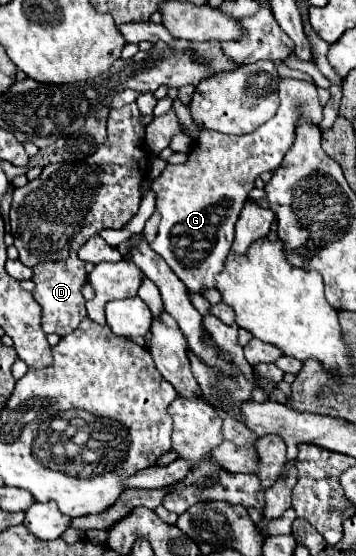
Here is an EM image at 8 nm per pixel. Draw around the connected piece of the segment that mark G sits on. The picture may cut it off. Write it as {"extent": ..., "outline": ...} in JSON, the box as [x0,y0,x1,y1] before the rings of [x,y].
{"extent":[150,79,322,295],"outline":[[[282,79],[280,107],[270,121],[254,133],[238,137],[202,131],[188,161],[182,165],[168,163],[162,175],[152,181],[162,221],[150,247],[170,265],[190,293],[202,295],[206,289],[216,287],[216,275],[228,259],[234,241],[234,225],[254,187],[254,179],[264,171],[274,171],[282,163],[286,151],[294,143],[294,129],[300,115],[306,115],[314,123],[322,121],[316,85],[298,79]]]}

